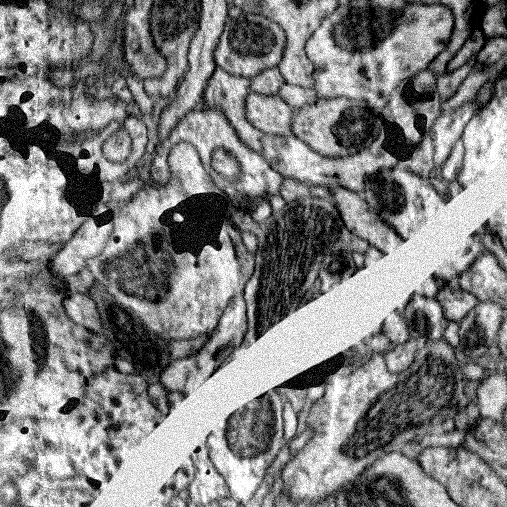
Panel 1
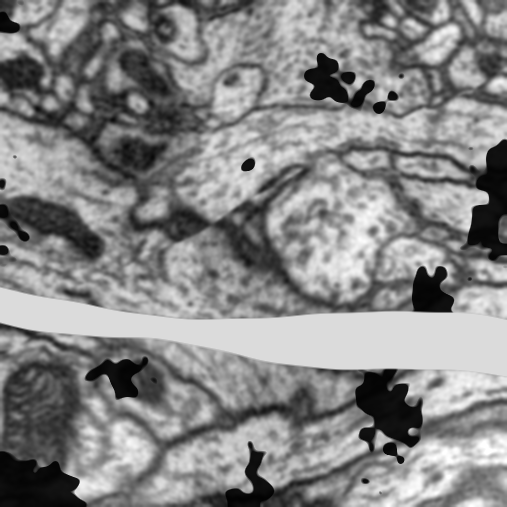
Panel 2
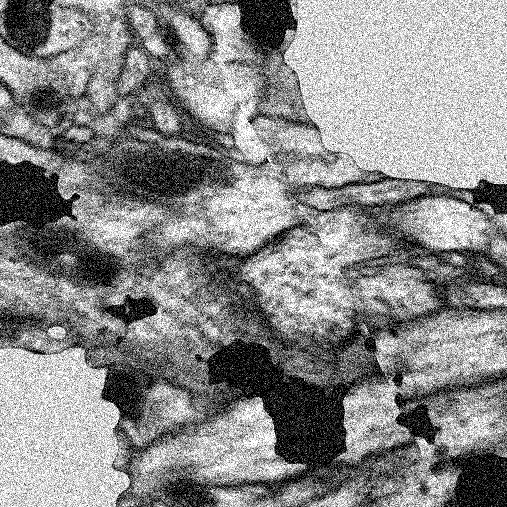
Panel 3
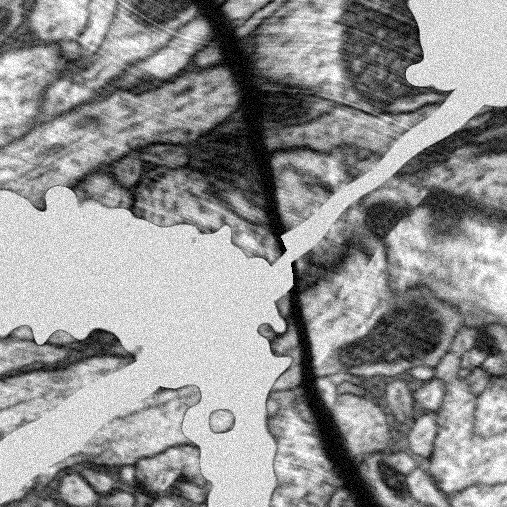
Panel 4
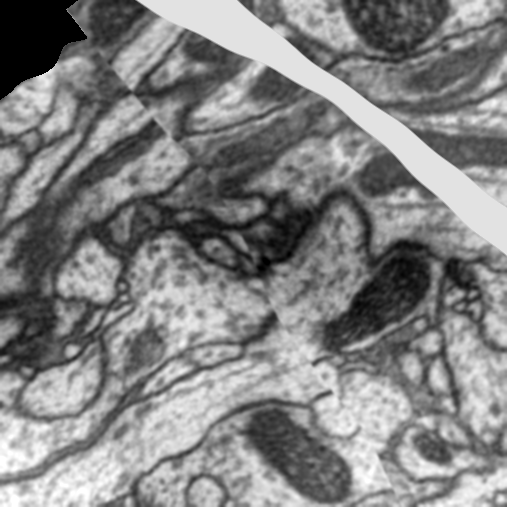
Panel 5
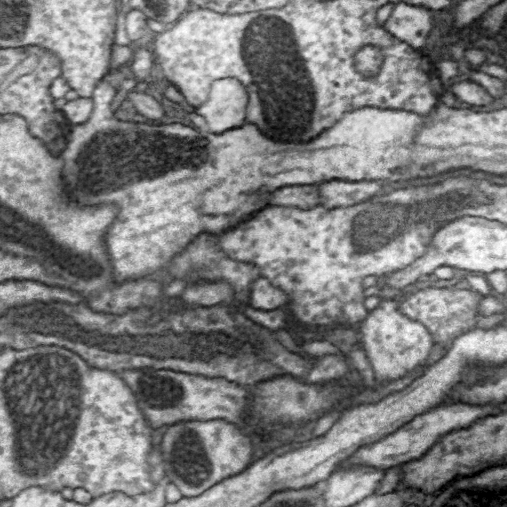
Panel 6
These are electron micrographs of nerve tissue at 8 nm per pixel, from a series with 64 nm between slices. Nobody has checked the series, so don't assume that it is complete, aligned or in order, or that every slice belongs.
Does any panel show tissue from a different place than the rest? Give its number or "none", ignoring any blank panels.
1

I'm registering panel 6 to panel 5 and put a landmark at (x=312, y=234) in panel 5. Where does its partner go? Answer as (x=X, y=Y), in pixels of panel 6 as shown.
(x=167, y=251)

